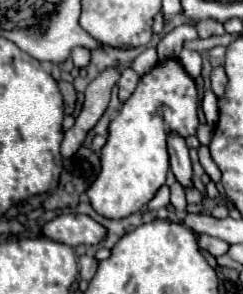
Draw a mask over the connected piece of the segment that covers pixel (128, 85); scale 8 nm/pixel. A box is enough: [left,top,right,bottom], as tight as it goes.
[117,67,139,101]

